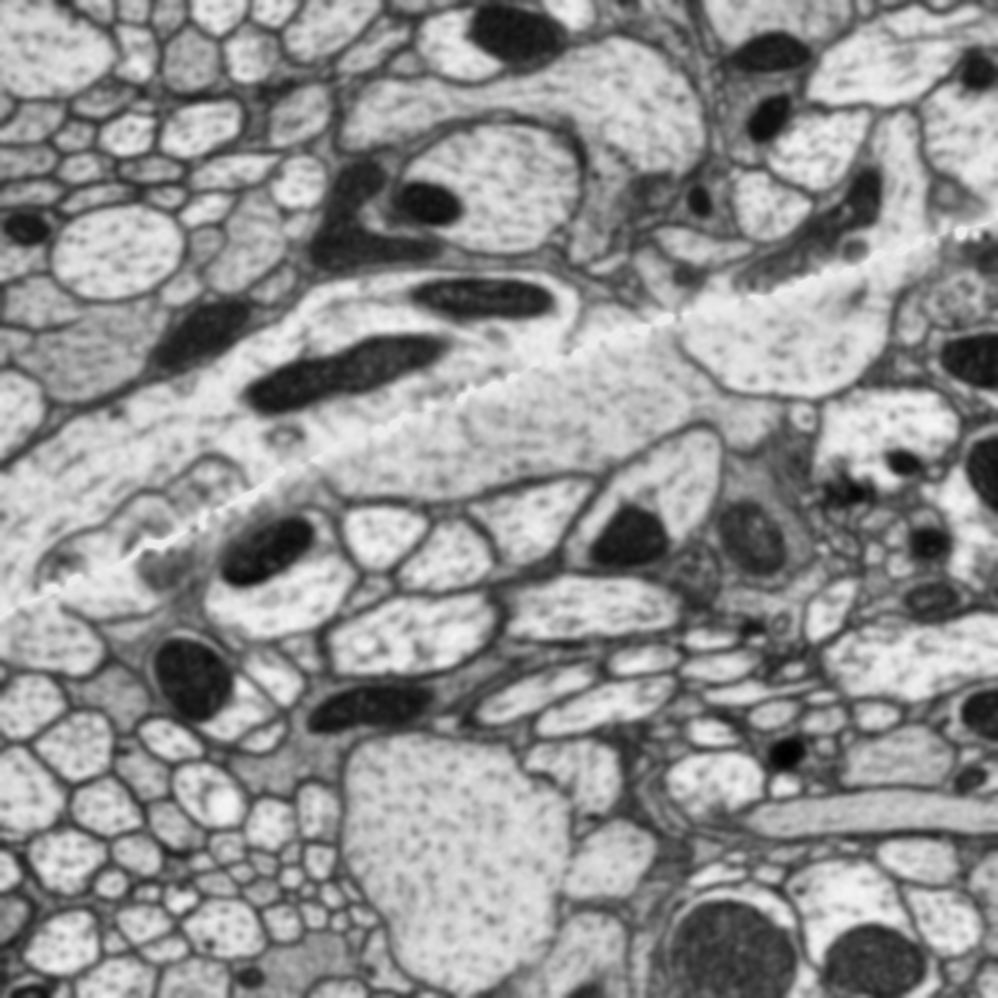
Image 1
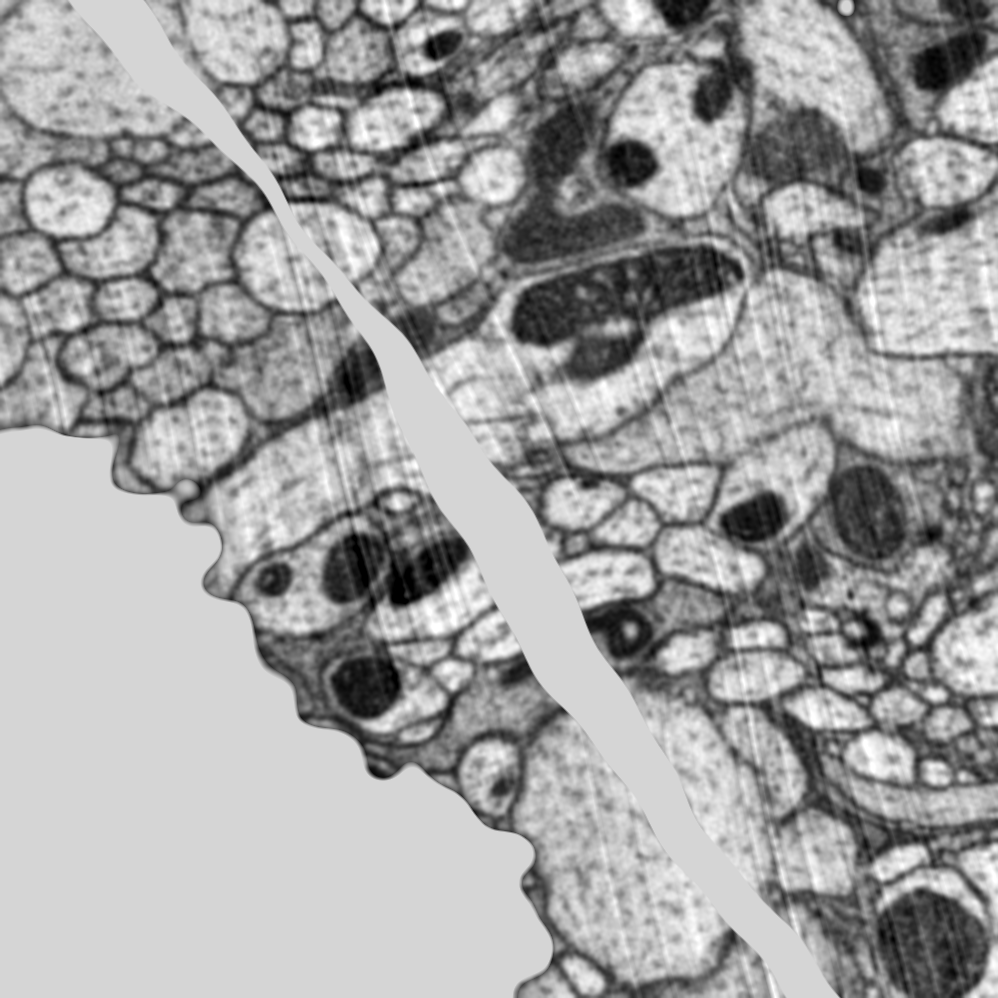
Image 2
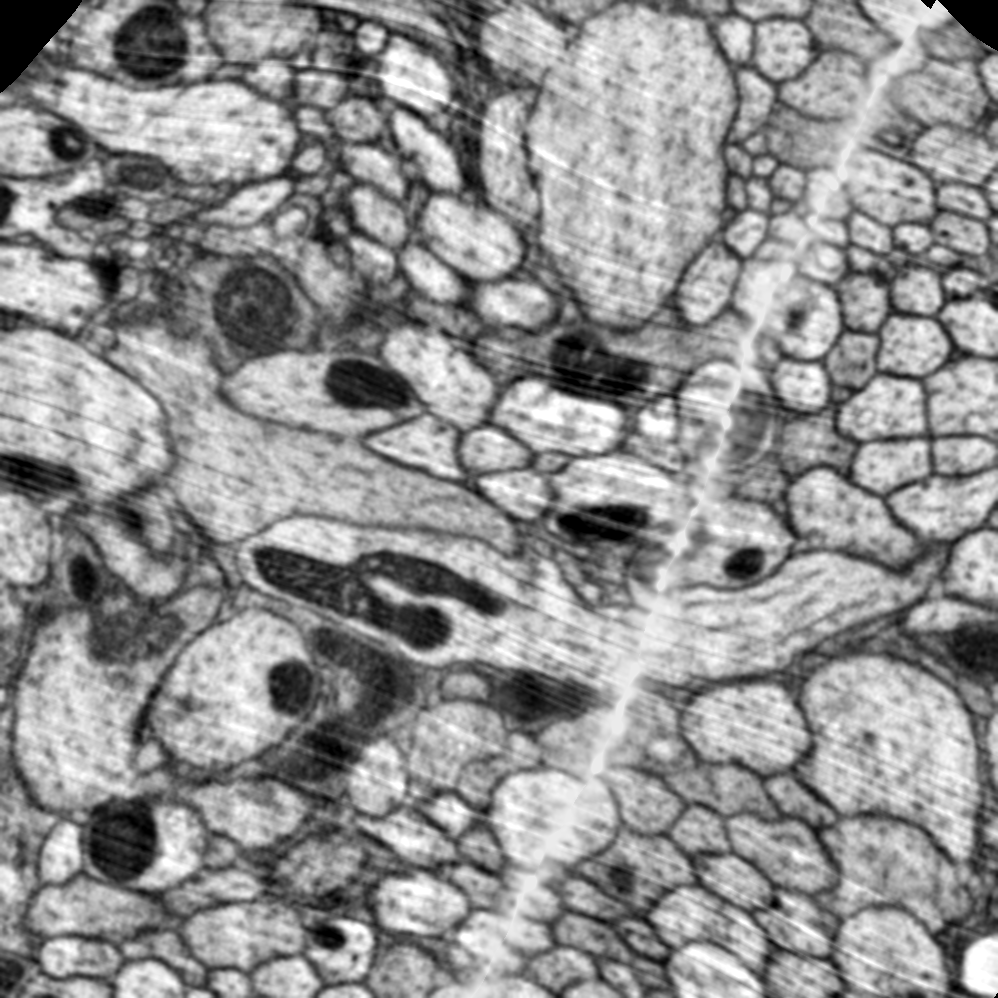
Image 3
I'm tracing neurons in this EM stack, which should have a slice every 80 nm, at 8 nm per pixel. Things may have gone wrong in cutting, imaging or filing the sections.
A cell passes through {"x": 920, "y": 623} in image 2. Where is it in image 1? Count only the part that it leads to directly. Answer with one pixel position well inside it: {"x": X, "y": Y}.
{"x": 825, "y": 616}

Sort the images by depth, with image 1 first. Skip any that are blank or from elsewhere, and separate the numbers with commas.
1, 3, 2

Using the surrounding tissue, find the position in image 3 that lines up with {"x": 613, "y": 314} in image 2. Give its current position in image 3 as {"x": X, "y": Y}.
{"x": 379, "y": 587}

